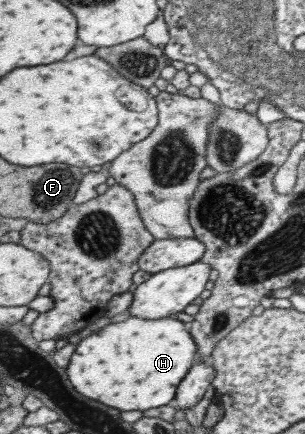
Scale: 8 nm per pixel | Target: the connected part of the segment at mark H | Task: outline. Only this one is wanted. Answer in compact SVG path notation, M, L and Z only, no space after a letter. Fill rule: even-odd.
M126 315L112 319L76 344L64 370L81 396L121 412L143 412L165 406L175 396L179 380L187 375L195 360L196 346L187 325L174 316L145 320Z

